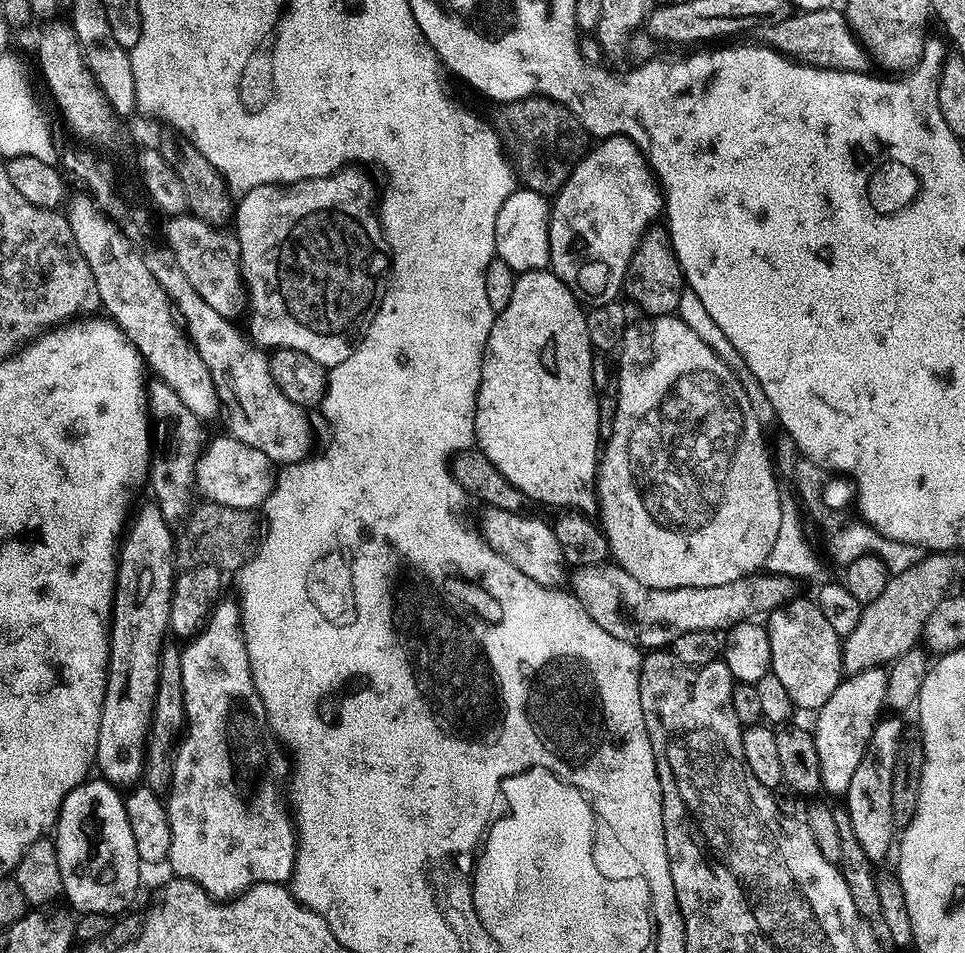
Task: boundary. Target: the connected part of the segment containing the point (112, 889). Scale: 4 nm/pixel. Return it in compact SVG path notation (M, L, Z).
M89 778L66 794L56 820L54 841L64 883L63 895L82 914L123 913L140 888L142 865L126 818L124 796L116 792L119 791L107 780Z

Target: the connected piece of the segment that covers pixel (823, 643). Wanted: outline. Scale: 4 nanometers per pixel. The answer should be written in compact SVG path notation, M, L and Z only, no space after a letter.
M815 599L789 600L780 608L767 613L766 627L769 634L771 671L786 686L797 709L818 710L834 694L842 679L842 638L834 634L830 622L822 615Z

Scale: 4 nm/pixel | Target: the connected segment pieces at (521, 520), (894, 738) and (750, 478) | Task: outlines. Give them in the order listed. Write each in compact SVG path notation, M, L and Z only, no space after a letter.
M485 507L478 531L485 542L496 551L510 566L522 570L526 578L534 578L536 584L547 588L560 588L565 583L566 565L562 546L558 546L556 529L551 523L539 520L536 516L524 516L523 511L511 512L508 509Z
M881 719L872 732L870 742L866 746L866 754L862 754L862 762L858 762L858 770L854 770L854 778L850 778L850 786L846 793L846 809L850 816L850 824L853 826L854 835L858 838L858 843L866 852L870 861L879 862L888 856L888 851L893 851L894 825L890 814L890 786L894 782L894 762L900 749L900 741L905 735L904 724L900 720Z
M676 314L670 316L653 316L651 318L640 318L637 322L629 323L627 330L624 332L624 342L618 349L618 357L620 356L620 376L618 376L618 383L620 388L620 395L618 398L618 410L617 417L614 418L613 434L602 448L602 455L598 460L598 479L596 481L596 490L598 493L598 520L604 530L604 537L608 539L608 551L611 559L615 563L619 564L621 568L625 568L628 573L634 578L638 578L638 582L642 582L646 586L651 588L693 588L694 586L722 586L720 580L726 580L727 582L734 582L738 578L743 576L750 576L759 573L764 568L766 558L770 558L770 549L774 546L772 540L778 539L778 530L776 524L782 526L782 506L776 508L776 501L781 498L782 488L781 485L777 485L772 488L773 482L778 480L777 473L772 472L772 460L768 457L768 448L764 445L764 436L762 433L762 426L758 422L758 418L754 416L753 411L750 408L749 399L746 398L746 392L739 385L738 380L727 369L727 366L723 365L718 356L714 354L714 351L710 346L706 346L702 339L698 338L694 331L690 330L686 322L680 320L680 317Z

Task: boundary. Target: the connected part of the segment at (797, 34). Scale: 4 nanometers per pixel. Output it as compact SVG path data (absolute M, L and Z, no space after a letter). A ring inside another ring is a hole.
M839 7L812 8L809 12L799 12L763 29L765 40L763 43L769 49L775 49L790 60L809 64L811 68L829 68L839 72L869 71L869 53L849 27L845 13Z

